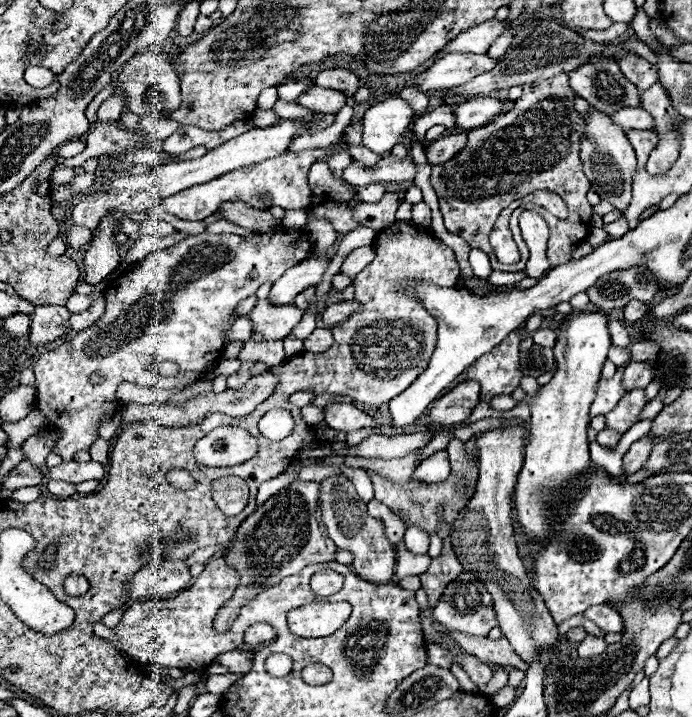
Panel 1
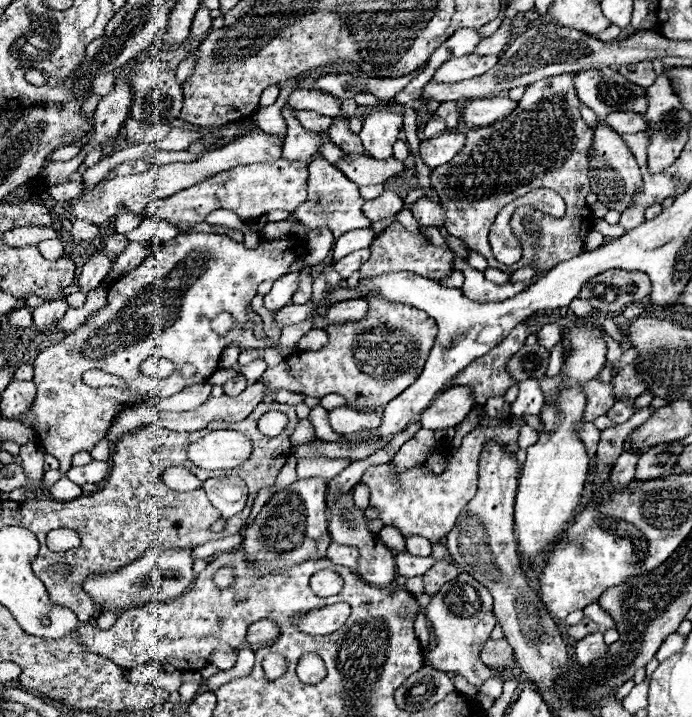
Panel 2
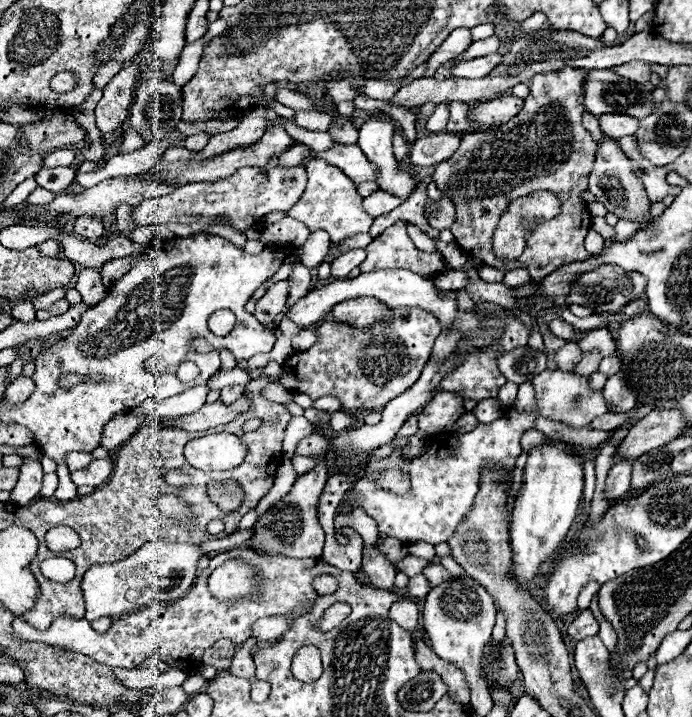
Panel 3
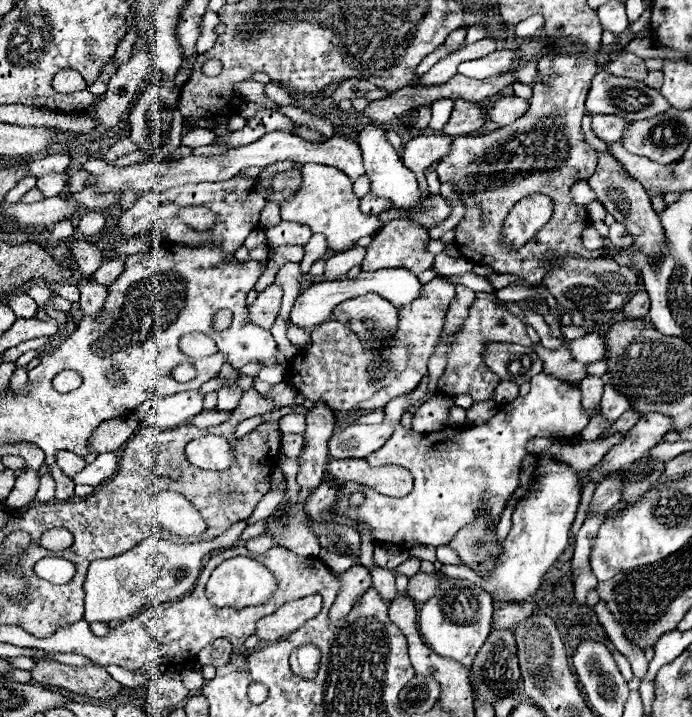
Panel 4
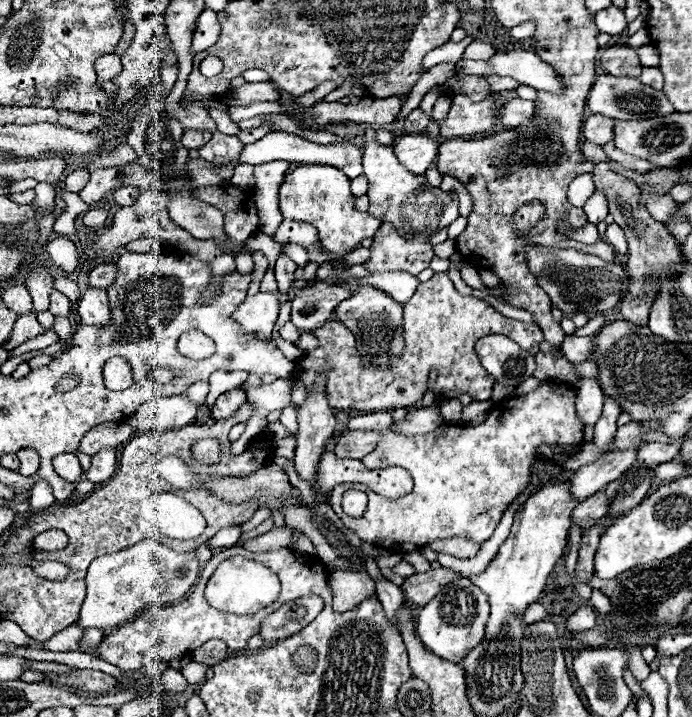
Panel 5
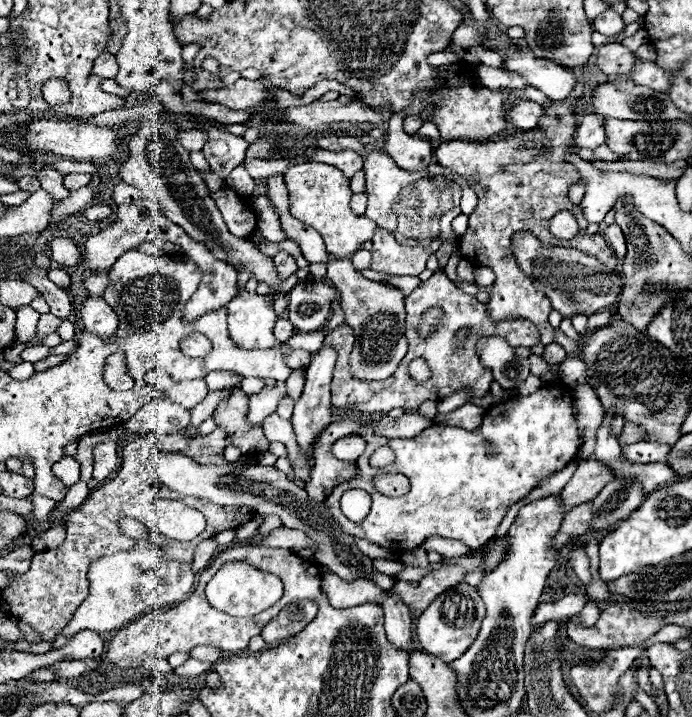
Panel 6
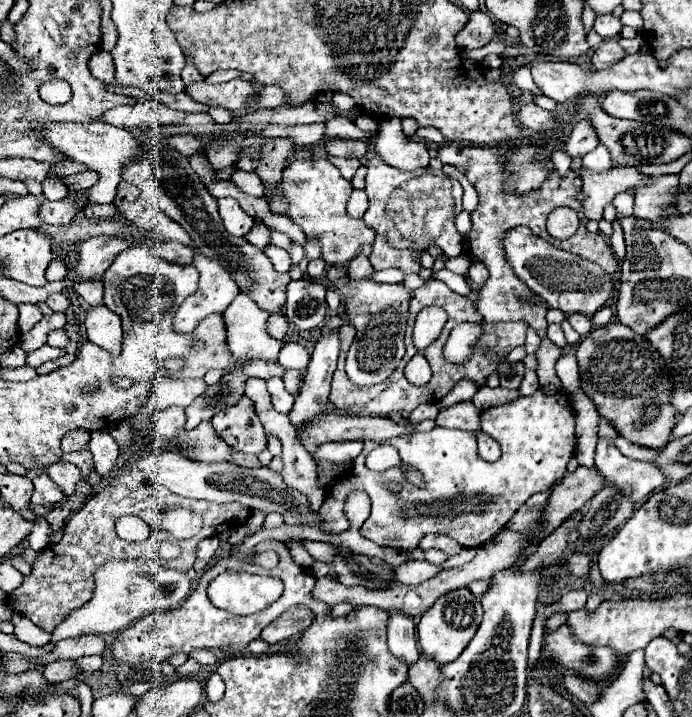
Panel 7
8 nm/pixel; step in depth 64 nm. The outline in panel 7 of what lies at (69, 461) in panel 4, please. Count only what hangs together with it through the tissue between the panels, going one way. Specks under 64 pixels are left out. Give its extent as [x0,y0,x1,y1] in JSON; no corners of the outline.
[47,462,82,496]

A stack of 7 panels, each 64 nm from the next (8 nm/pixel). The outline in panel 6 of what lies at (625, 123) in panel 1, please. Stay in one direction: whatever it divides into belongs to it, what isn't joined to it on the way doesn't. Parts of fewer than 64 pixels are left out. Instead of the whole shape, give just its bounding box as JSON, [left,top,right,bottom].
[574,114,606,150]

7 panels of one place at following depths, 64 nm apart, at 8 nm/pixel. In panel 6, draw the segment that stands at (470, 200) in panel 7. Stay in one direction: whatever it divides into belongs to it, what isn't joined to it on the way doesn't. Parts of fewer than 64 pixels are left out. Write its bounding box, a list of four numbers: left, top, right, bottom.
[456,178,478,216]

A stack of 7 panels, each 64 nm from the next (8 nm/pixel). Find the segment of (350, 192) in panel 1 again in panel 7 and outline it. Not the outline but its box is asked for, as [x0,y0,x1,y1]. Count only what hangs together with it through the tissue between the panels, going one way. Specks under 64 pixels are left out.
[280,160,376,264]

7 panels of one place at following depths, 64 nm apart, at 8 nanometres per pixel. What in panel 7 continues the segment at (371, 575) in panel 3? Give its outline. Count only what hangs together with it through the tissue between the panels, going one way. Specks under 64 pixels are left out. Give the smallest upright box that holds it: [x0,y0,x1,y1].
[388,610,420,664]

